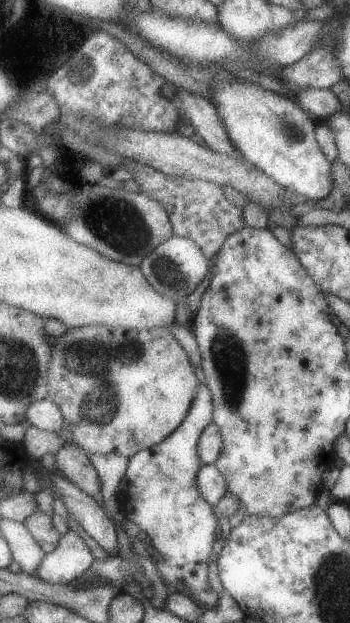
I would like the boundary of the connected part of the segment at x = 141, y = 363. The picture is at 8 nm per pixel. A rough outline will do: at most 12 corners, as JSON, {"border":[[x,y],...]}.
{"border":[[163,327],[69,328],[50,398],[75,443],[134,458],[201,377]]}

